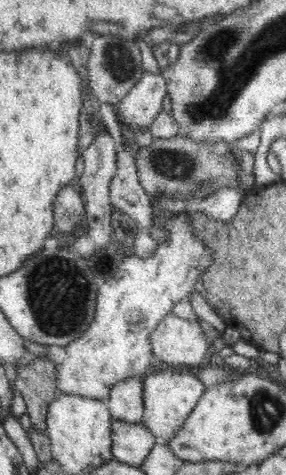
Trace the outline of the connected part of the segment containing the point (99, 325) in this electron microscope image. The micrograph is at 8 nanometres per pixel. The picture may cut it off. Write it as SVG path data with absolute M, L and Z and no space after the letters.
M186 208L185 215L170 219L170 215L159 213L155 221L166 231L166 241L157 243L153 253L146 255L144 259L134 254L129 254L122 265L104 283L100 283L95 316L88 329L81 333L78 339L66 346L66 357L61 363L56 364L56 391L58 394L74 394L88 397L92 400L107 401L110 388L119 381L126 378L136 378L151 370L150 358L153 355L149 336L156 325L172 312L172 307L185 299L190 291L194 290L194 283L202 277L204 271L213 265L212 250L204 246L200 238L196 238L192 224L190 224L189 213L191 209Z

